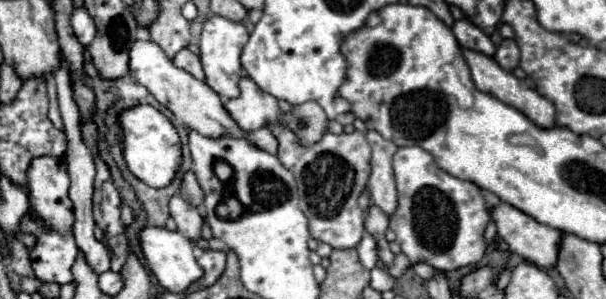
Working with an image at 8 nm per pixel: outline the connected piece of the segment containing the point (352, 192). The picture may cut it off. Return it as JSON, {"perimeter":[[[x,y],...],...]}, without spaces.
{"perimeter":[[[269,123],[267,127],[279,141],[277,155],[281,163],[293,171],[297,179],[299,207],[309,219],[311,237],[331,245],[333,249],[357,247],[365,233],[365,217],[357,205],[357,199],[367,185],[371,161],[371,147],[365,135],[359,131],[341,135],[327,131],[317,143],[301,145],[299,137],[287,125]]]}

